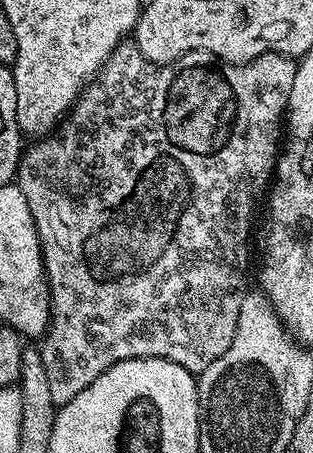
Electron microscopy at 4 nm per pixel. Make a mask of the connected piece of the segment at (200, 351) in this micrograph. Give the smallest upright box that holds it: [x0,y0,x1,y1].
[16,41,297,405]

